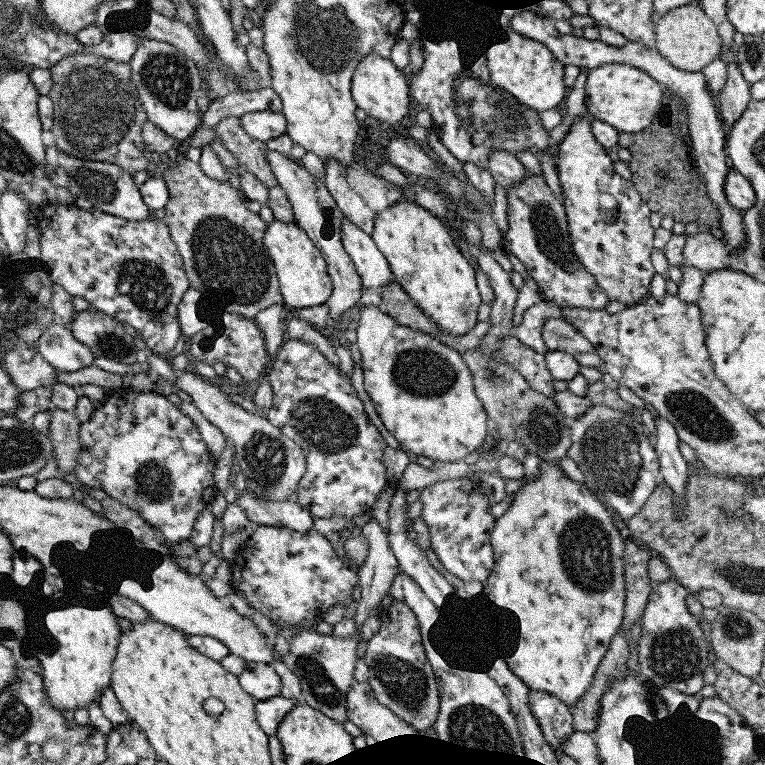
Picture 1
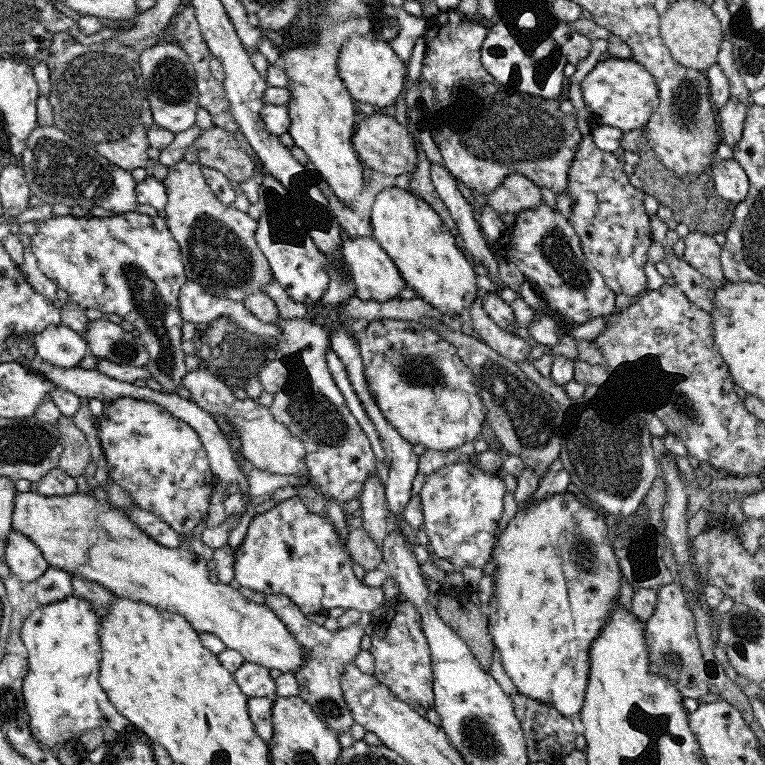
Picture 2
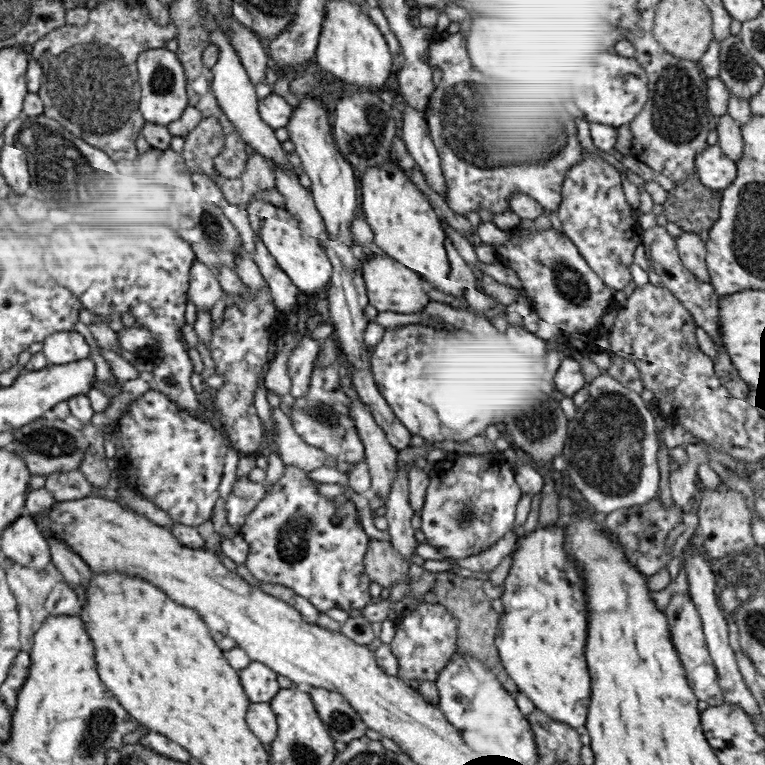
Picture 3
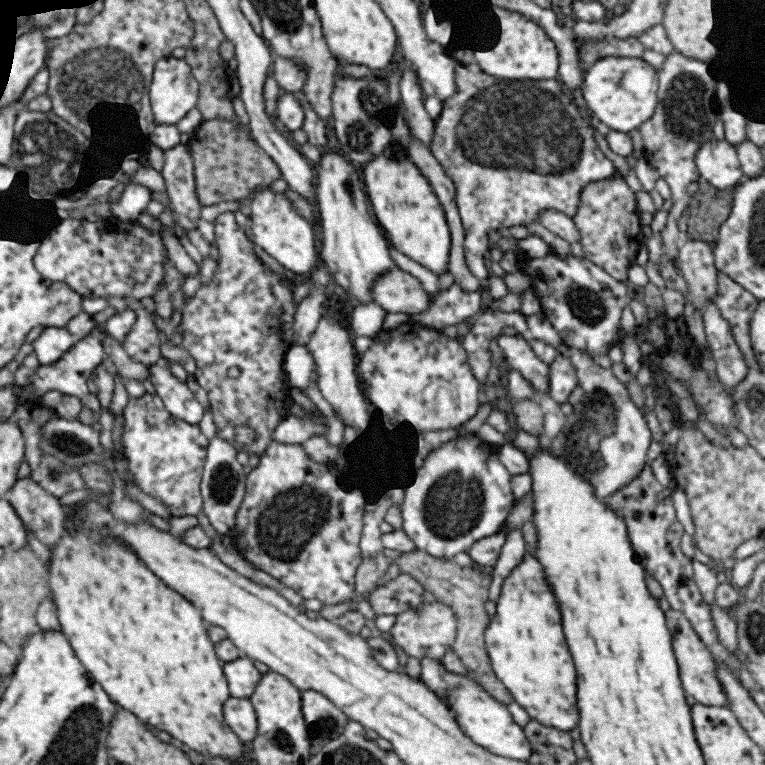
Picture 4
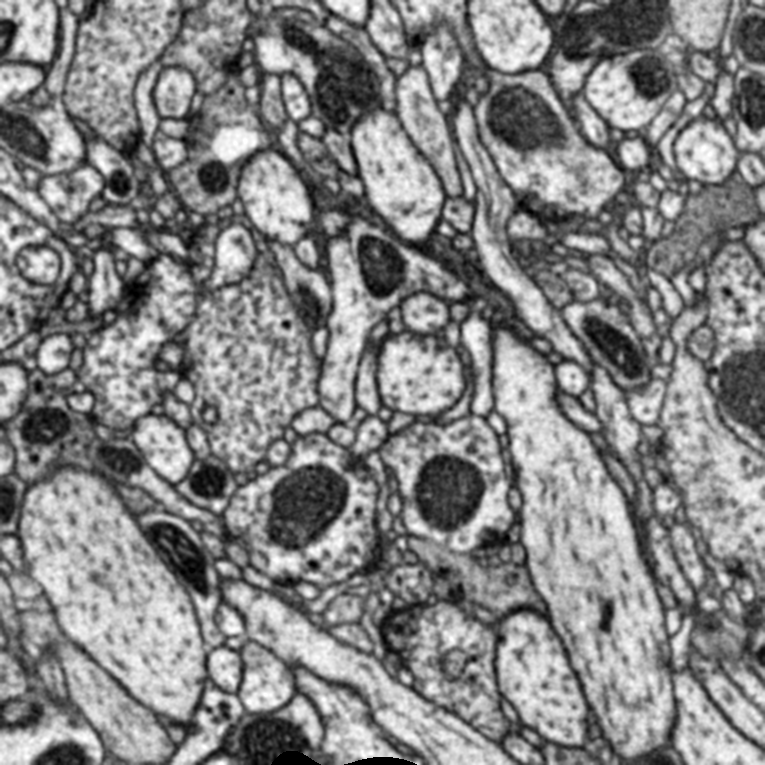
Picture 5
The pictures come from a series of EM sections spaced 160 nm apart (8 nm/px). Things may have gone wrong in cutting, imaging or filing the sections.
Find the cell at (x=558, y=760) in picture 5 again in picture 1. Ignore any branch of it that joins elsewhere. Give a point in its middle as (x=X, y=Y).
(x=555, y=719)

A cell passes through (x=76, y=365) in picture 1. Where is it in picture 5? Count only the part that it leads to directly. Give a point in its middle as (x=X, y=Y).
(x=53, y=353)

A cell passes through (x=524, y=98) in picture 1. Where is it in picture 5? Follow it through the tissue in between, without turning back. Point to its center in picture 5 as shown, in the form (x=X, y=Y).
(x=511, y=33)

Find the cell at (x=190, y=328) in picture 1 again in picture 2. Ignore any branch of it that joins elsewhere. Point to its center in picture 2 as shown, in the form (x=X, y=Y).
(x=197, y=305)

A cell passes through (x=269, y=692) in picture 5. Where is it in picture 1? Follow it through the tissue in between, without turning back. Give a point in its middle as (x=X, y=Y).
(x=317, y=751)

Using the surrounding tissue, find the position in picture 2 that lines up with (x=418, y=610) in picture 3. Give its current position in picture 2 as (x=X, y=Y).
(x=408, y=607)

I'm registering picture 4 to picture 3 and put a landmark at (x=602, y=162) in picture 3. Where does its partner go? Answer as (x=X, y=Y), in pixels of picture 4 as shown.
(x=612, y=165)

